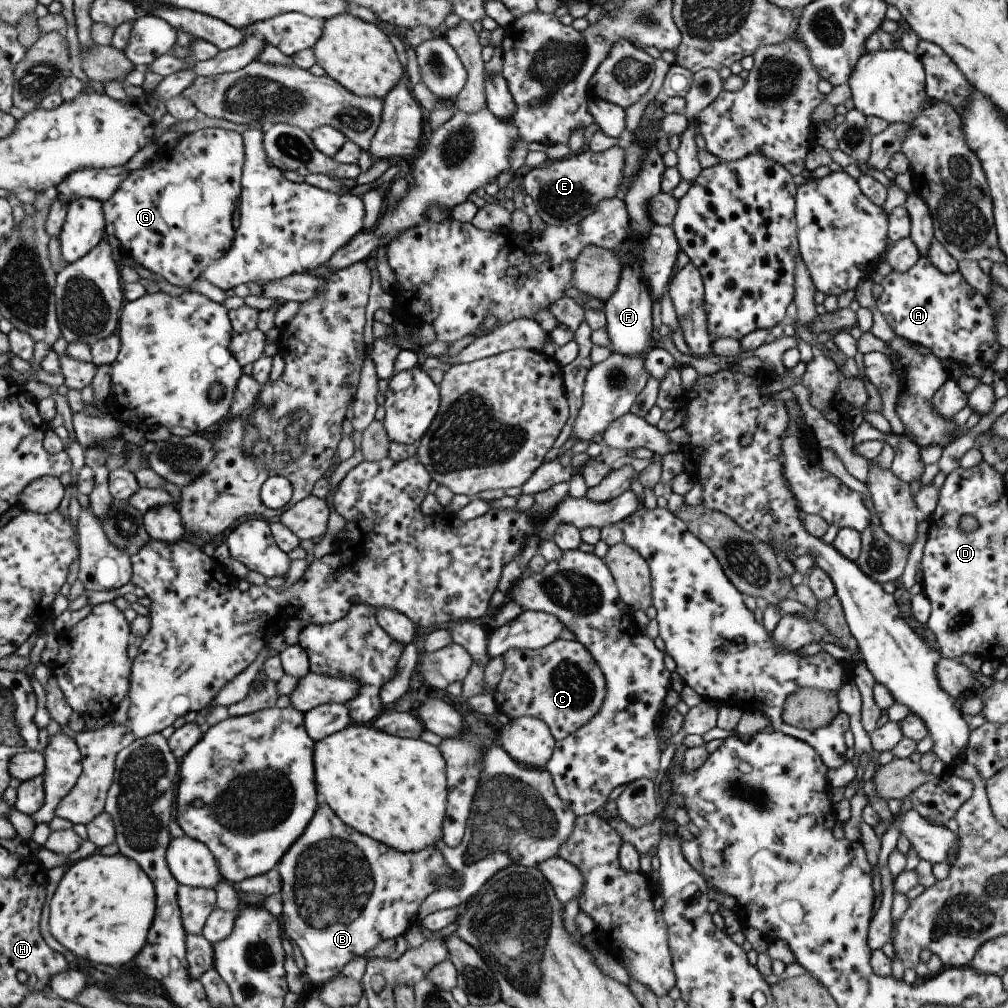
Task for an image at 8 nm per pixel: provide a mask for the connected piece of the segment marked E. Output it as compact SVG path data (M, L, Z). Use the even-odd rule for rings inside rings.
M618 145L603 151L582 149L562 159L549 161L530 170L520 179L521 189L530 194L537 213L550 226L577 225L589 214L594 214L600 202L621 196L622 170L626 152Z

